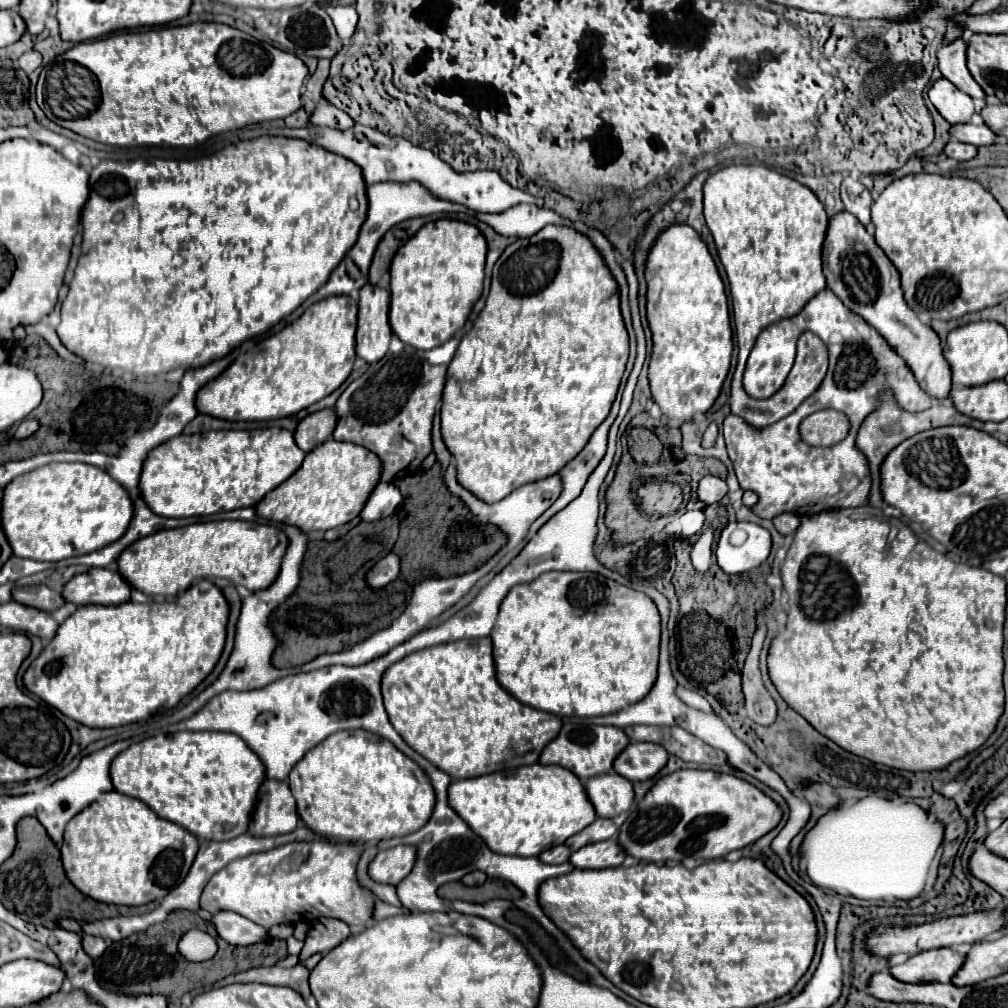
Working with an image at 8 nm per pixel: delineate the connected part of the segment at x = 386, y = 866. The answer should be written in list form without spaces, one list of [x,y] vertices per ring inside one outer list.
[[[399,845],[387,851],[379,851],[369,863],[369,877],[377,883],[397,885],[415,863],[415,849],[409,845]]]

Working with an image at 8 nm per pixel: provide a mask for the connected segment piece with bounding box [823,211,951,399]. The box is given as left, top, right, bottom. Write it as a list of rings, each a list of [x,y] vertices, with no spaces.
[[[841,211],[829,219],[823,241],[823,273],[827,279],[827,289],[831,289],[845,307],[861,315],[889,341],[889,345],[907,361],[920,386],[931,397],[949,397],[951,371],[943,357],[937,333],[929,325],[923,325],[915,311],[911,311],[903,301],[899,271],[887,259],[883,249],[879,249],[873,235],[869,235],[857,217],[847,211]]]

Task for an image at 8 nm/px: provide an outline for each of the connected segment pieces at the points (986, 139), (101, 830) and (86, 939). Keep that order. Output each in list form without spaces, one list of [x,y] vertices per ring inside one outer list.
[[[963,123],[963,125],[953,125],[949,129],[949,135],[961,143],[971,143],[975,147],[981,145],[991,145],[995,143],[995,135],[991,129],[987,129],[987,125],[973,125],[973,123]]]
[[[117,791],[101,793],[91,805],[77,813],[67,823],[59,843],[69,881],[95,901],[115,905],[161,901],[185,879],[197,849],[197,837],[157,817],[145,803]]]
[[[81,935],[81,939],[83,939],[83,949],[85,949],[85,953],[87,953],[91,959],[97,959],[97,957],[107,949],[105,939],[101,939],[101,937]]]

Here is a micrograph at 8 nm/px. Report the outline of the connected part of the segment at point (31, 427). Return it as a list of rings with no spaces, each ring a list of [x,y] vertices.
[[[27,419],[27,421],[21,421],[19,423],[19,427],[15,429],[15,439],[25,439],[25,437],[29,437],[29,435],[33,435],[35,431],[37,431],[37,427],[39,427],[39,423],[35,421],[35,419]]]

